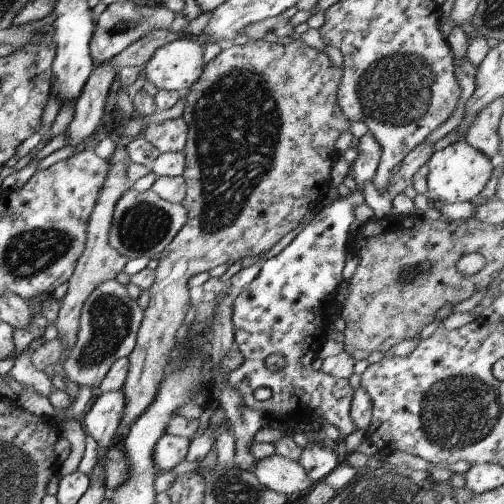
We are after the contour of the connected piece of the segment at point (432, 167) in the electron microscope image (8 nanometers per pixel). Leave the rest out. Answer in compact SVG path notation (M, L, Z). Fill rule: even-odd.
M463 138L445 146L429 157L426 174L426 196L441 205L452 202L469 202L475 198L489 178L491 178L494 162L483 156L479 150L471 148Z

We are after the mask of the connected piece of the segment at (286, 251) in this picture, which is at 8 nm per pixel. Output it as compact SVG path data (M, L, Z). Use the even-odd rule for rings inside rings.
M367 131L359 138L357 156L350 165L350 172L357 184L357 190L350 192L348 196L339 197L331 204L324 206L315 214L308 224L285 246L277 255L265 260L261 264L258 274L249 282L247 288L233 293L231 324L233 325L234 345L242 354L243 362L225 373L225 382L239 392L241 402L249 410L257 410L267 415L268 421L275 420L287 425L287 428L296 426L300 422L326 421L335 426L340 434L349 436L355 430L355 424L350 416L351 396L354 392L347 379L333 378L320 370L311 368L311 362L317 357L321 344L327 339L327 332L332 323L335 295L341 280L341 269L345 263L345 244L349 234L349 224L353 222L353 210L363 204L362 186L371 181L381 156L381 148L375 142L375 138ZM271 354L281 354L285 358L285 366L277 372L265 368L265 358ZM257 388L269 388L271 395L264 401L253 398L253 392Z

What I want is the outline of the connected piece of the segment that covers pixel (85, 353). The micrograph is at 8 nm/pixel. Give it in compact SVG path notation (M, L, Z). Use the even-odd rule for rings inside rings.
M105 280L87 296L80 310L75 344L62 364L64 377L78 388L99 386L101 379L115 360L127 357L136 343L136 332L142 319L137 306L125 286L115 280Z

